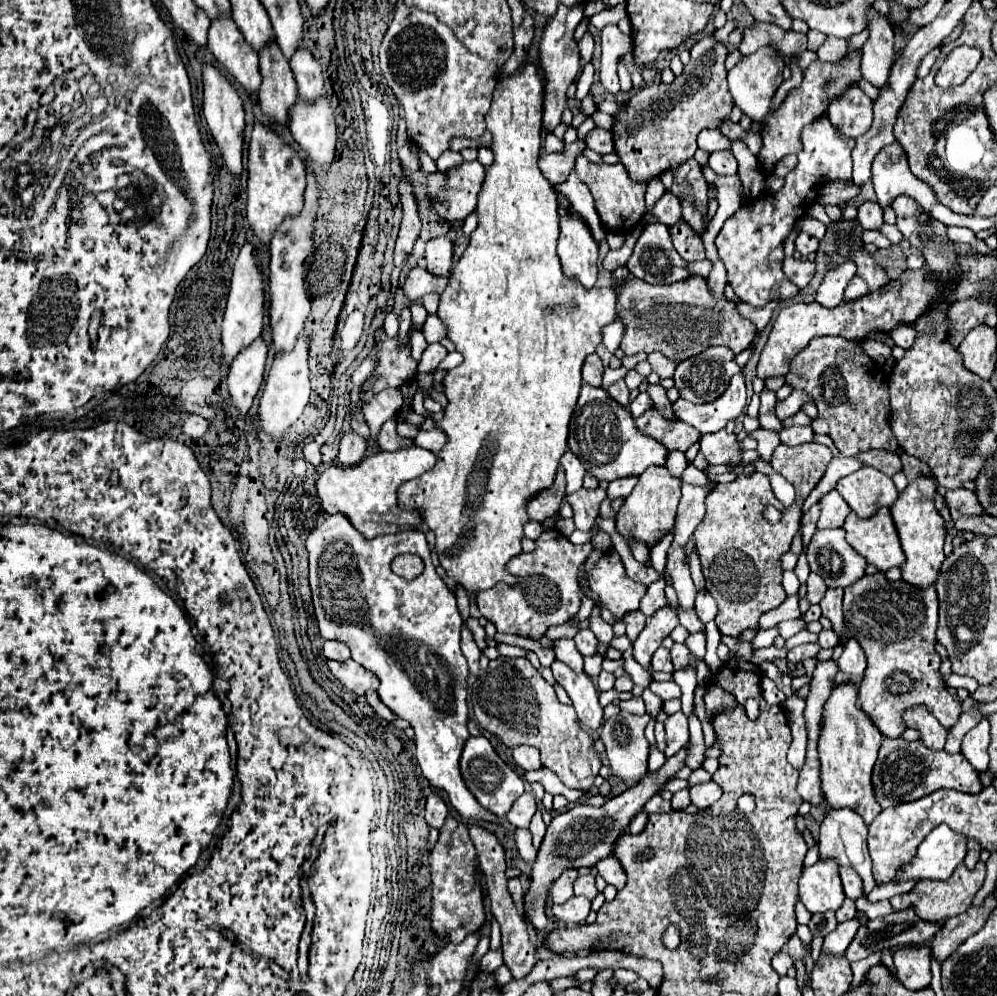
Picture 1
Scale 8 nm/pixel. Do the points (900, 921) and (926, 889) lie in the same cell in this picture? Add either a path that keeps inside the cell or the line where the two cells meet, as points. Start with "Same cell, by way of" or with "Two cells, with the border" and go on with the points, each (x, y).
Two cells, with the border (894, 911), (900, 912), (903, 910), (913, 909), (914, 913), (922, 921), (942, 923)

